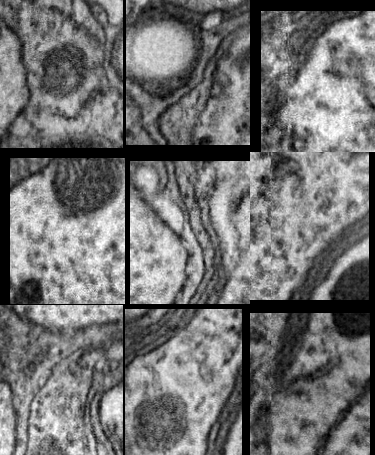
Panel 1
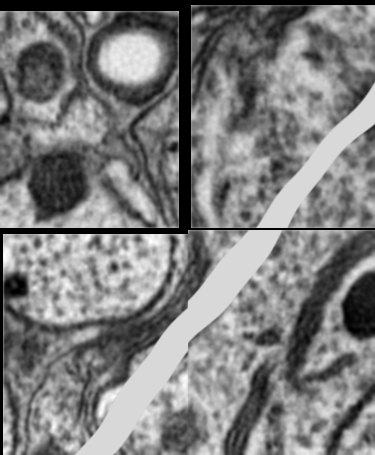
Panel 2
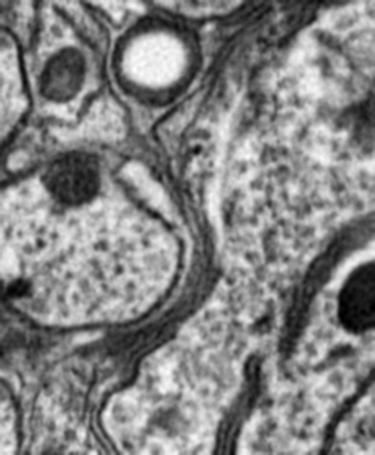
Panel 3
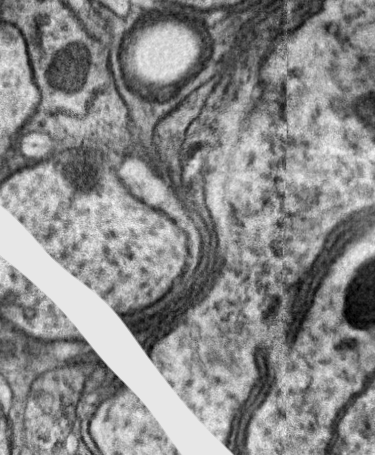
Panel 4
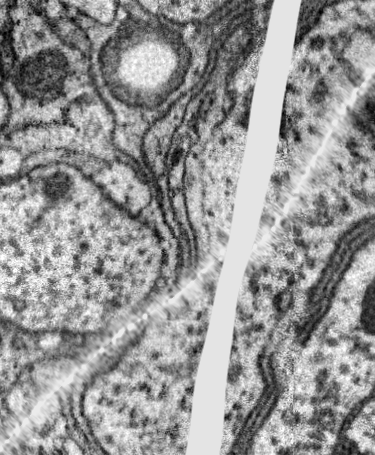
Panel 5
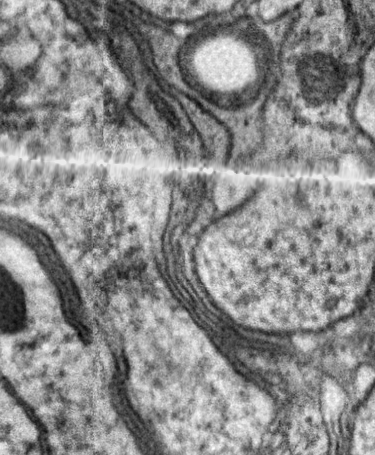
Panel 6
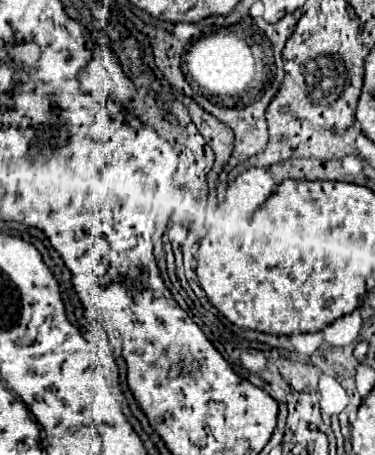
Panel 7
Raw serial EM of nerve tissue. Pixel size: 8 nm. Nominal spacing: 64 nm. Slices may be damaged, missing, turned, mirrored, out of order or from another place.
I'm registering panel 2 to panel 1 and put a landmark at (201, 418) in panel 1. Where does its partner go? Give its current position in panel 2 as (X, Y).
(220, 424)

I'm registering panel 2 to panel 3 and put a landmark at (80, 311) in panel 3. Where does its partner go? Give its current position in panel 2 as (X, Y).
(74, 310)

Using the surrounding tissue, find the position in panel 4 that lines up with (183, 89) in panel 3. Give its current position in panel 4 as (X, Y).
(190, 81)

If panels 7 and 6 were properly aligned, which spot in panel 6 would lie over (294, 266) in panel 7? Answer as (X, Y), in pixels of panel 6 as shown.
(295, 267)

